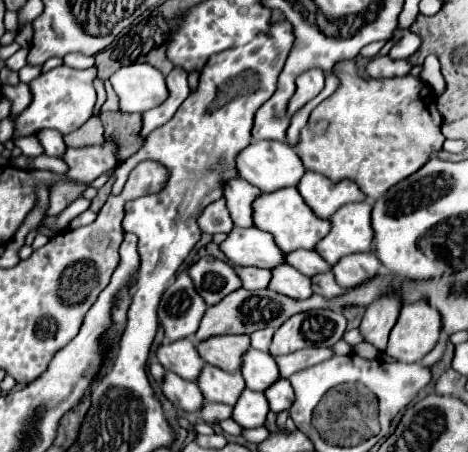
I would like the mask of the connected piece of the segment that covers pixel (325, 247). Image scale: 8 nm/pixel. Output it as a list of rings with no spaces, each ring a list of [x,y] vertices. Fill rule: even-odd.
[[[347,203],[331,215],[329,223],[331,231],[315,245],[315,251],[327,263],[335,263],[347,253],[373,251],[371,203]]]

